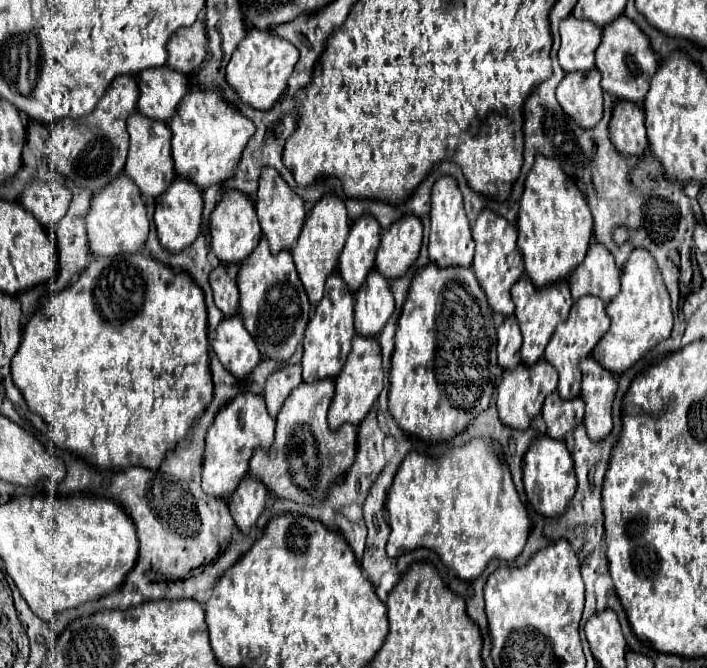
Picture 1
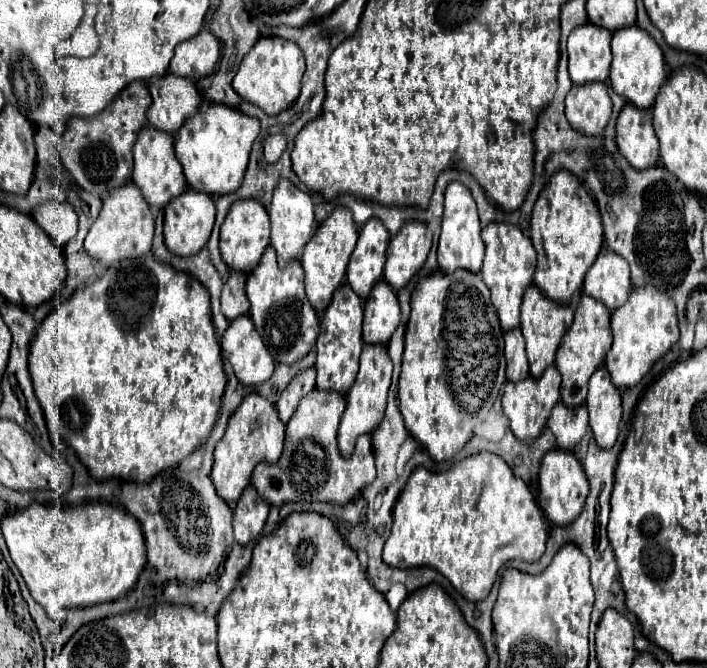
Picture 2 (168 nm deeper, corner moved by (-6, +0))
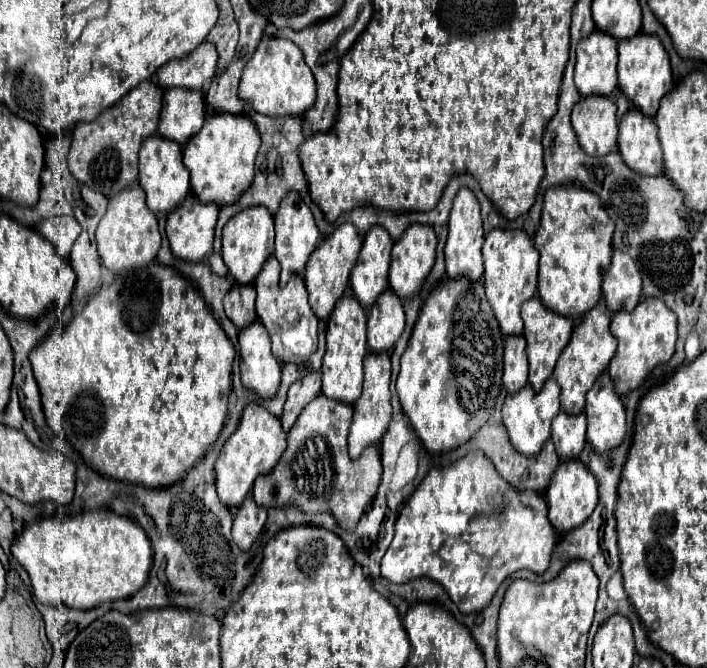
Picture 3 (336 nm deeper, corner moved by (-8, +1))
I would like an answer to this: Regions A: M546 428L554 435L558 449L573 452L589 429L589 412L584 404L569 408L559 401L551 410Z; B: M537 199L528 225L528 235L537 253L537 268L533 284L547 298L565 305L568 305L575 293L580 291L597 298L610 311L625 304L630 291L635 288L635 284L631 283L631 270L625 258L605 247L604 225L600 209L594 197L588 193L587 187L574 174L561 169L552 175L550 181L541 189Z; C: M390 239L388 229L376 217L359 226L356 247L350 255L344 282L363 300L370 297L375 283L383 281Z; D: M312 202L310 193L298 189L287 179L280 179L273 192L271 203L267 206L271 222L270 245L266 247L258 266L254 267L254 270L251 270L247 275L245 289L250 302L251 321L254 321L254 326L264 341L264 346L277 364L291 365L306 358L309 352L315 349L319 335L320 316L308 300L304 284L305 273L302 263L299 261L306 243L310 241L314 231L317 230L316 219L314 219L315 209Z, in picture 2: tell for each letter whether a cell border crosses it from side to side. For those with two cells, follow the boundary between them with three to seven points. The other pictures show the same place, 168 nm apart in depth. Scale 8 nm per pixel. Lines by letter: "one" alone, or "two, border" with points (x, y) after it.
A: one
B: two, border (604, 246), (587, 269), (582, 290)
C: one
D: two, border (271, 244), (275, 252), (276, 262), (280, 267), (283, 267), (292, 259), (298, 259)

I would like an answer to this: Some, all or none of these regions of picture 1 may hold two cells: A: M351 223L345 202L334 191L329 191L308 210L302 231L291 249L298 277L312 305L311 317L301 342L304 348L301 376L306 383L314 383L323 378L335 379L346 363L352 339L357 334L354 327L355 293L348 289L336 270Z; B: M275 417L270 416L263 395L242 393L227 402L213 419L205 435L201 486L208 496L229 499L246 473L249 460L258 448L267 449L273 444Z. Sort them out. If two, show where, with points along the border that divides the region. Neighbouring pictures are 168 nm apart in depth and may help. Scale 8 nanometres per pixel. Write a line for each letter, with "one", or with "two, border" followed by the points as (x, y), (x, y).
A: two, border (335, 271), (325, 280), (322, 296), (313, 308)
B: one

